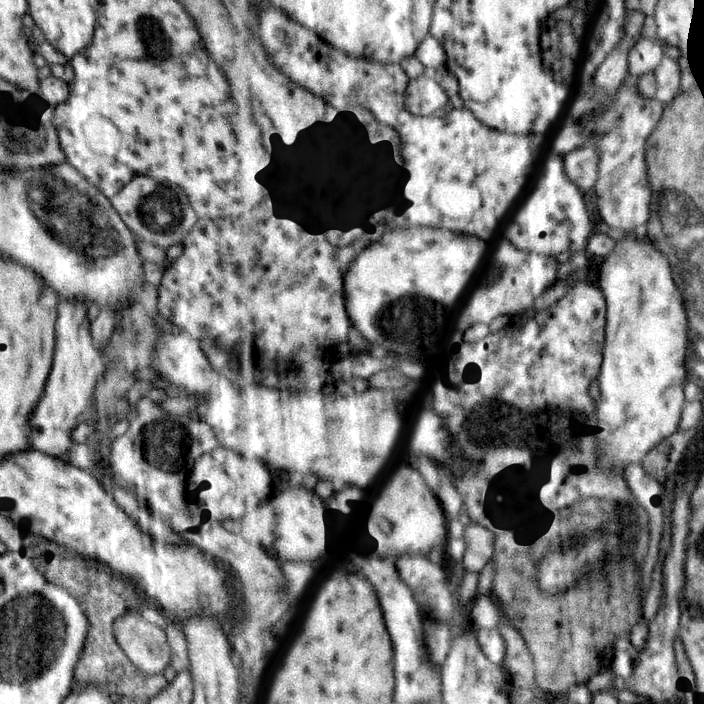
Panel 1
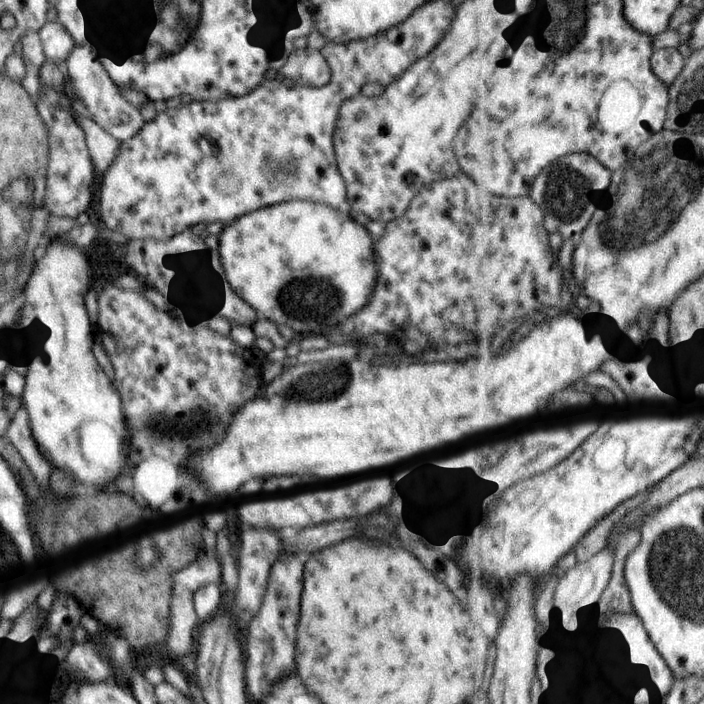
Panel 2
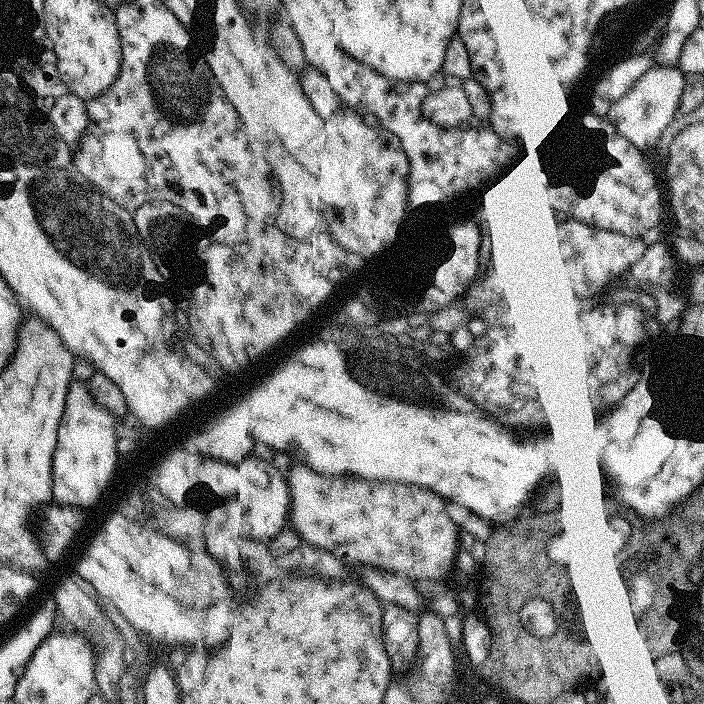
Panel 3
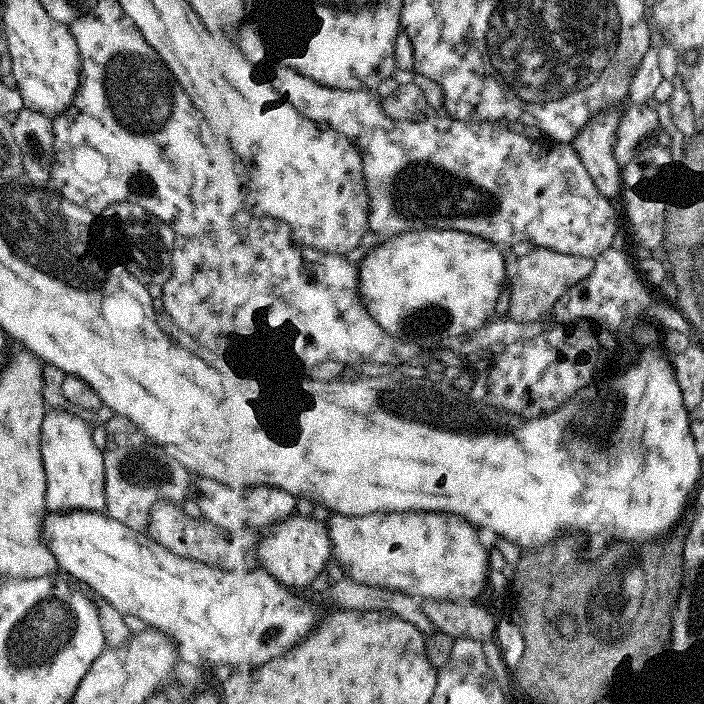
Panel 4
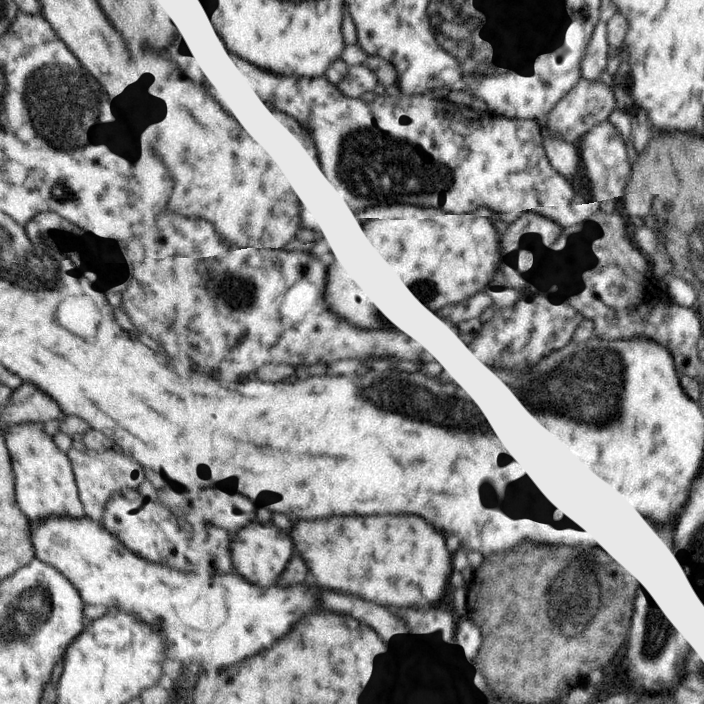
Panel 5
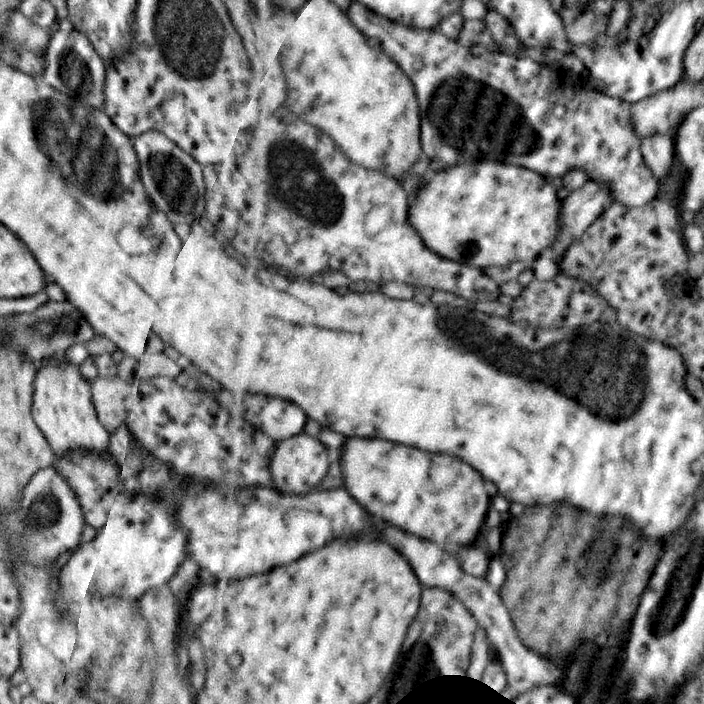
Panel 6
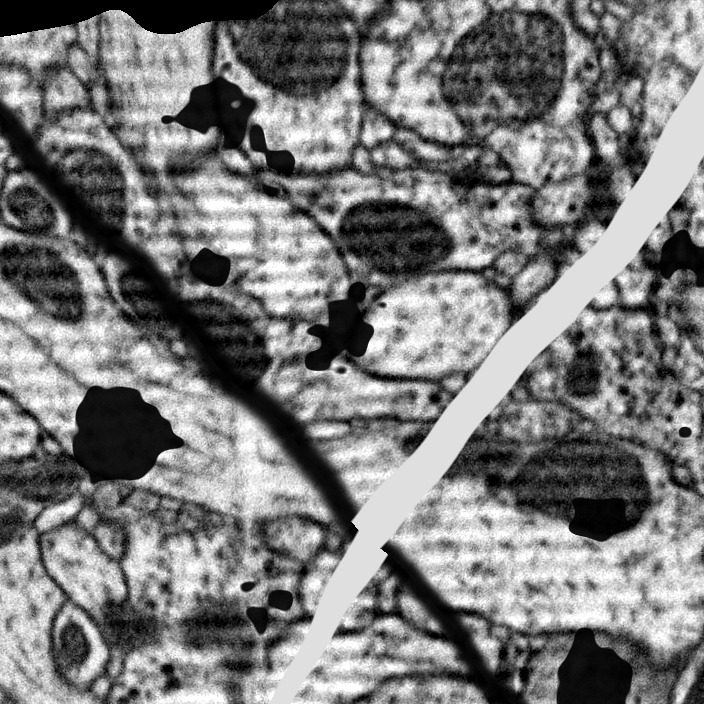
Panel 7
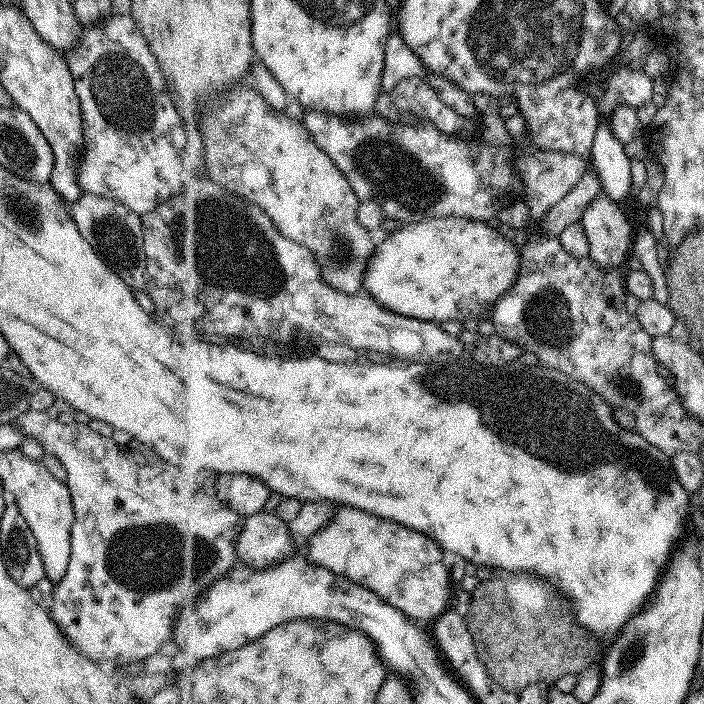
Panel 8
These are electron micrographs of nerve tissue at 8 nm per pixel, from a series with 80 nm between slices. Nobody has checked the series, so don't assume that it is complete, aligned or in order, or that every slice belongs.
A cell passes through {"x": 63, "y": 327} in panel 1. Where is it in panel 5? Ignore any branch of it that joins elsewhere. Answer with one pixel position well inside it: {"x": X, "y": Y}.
{"x": 45, "y": 488}

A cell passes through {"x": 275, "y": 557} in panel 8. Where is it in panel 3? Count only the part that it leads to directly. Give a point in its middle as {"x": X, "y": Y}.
{"x": 253, "y": 500}

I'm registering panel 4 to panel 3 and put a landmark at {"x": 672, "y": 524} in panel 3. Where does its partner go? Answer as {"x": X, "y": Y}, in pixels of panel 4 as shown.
{"x": 653, "y": 526}

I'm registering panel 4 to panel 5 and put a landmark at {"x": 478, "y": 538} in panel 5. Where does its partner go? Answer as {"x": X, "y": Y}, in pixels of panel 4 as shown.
{"x": 519, "y": 542}

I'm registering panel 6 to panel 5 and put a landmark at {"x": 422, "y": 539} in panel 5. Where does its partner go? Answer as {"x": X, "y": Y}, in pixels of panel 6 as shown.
{"x": 458, "y": 474}

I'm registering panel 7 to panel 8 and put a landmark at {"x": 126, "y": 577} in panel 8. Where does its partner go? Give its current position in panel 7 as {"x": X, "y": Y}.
{"x": 192, "y": 649}

